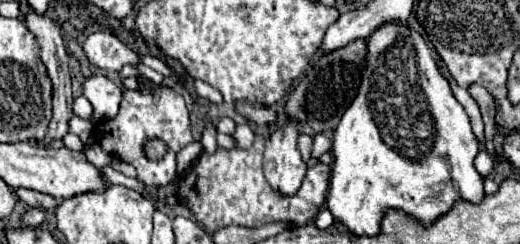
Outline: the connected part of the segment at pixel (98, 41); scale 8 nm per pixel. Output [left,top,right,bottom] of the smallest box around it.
[81,31,137,71]

